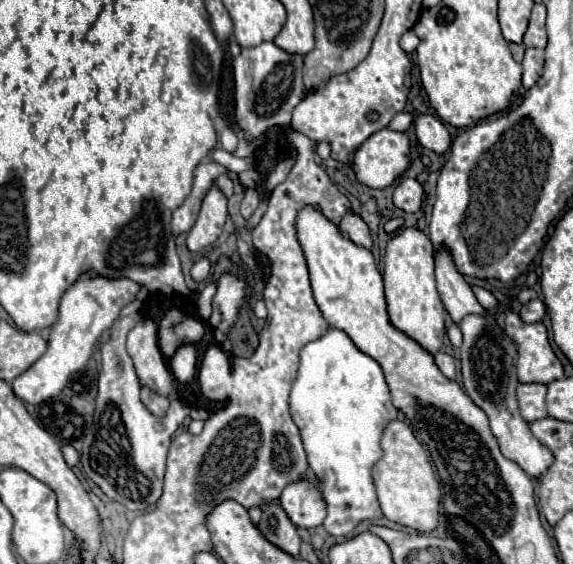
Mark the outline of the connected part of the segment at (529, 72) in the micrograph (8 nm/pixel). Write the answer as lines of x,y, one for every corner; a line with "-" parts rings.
527,48
522,61
522,85
524,89
530,89
542,75
544,69
544,49

